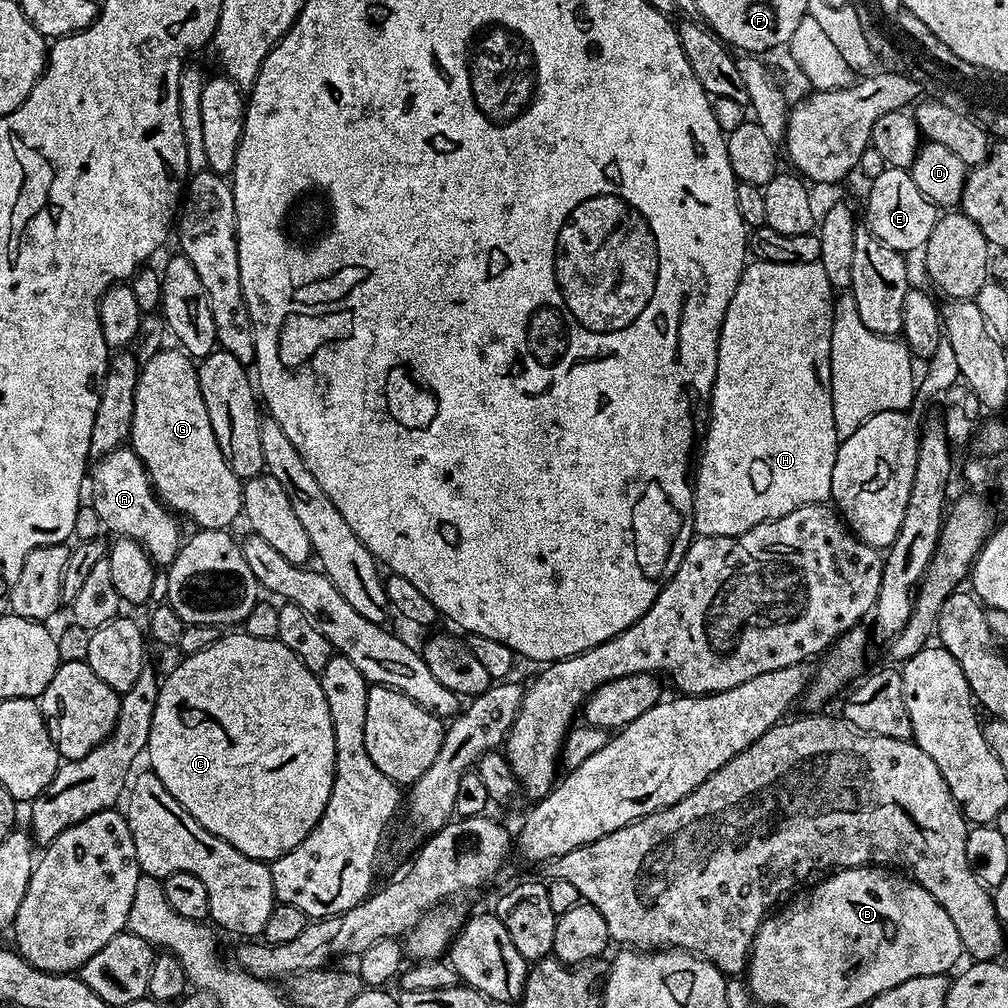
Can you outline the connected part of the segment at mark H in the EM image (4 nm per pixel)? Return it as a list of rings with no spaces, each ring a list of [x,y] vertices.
[[[756,260],[745,267],[738,290],[734,290],[734,298],[730,298],[730,306],[726,306],[726,318],[722,322],[718,342],[714,402],[709,403],[706,409],[706,427],[702,432],[702,447],[699,449],[698,463],[694,468],[692,527],[699,535],[740,536],[746,530],[761,524],[764,519],[777,520],[807,504],[823,504],[831,501],[831,474],[838,445],[838,437],[834,430],[832,379],[830,378],[830,330],[833,311],[834,289],[830,278],[826,278],[826,270],[822,270],[820,263],[789,266],[782,262]]]

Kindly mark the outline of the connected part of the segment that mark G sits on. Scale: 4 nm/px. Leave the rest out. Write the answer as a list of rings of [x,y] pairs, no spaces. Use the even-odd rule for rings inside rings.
[[[176,346],[165,347],[145,362],[134,394],[130,447],[144,463],[159,499],[173,513],[189,516],[200,528],[227,529],[242,516],[242,481],[218,450],[196,369],[193,357]]]

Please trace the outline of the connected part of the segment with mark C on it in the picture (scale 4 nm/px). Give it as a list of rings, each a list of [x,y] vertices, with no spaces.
[[[236,630],[233,636],[221,635],[214,646],[206,646],[206,650],[198,650],[198,654],[184,656],[181,664],[167,677],[163,677],[158,706],[154,706],[154,722],[150,726],[150,738],[146,749],[147,767],[178,798],[178,802],[196,819],[210,834],[230,842],[234,850],[242,850],[255,860],[271,862],[284,856],[314,830],[316,823],[322,818],[322,810],[326,810],[326,802],[330,798],[330,790],[334,782],[334,726],[330,722],[330,706],[326,702],[326,694],[322,694],[322,686],[317,673],[310,671],[281,640],[266,638],[250,638],[244,631]]]

